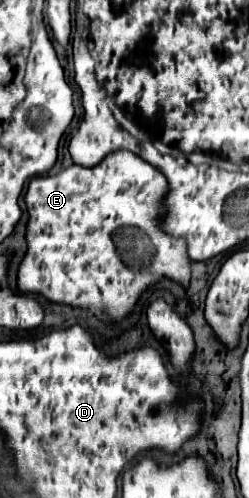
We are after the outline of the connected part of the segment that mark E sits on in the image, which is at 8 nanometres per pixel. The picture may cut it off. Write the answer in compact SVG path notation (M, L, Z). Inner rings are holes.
M125 150L109 154L93 168L73 164L58 174L35 176L29 182L25 196L31 216L27 222L29 250L17 274L19 290L25 294L43 294L51 302L93 308L96 314L111 314L114 321L120 322L135 306L141 292L159 282L163 276L187 286L191 260L185 244L159 230L161 198L165 190L167 180L163 174L137 154Z

